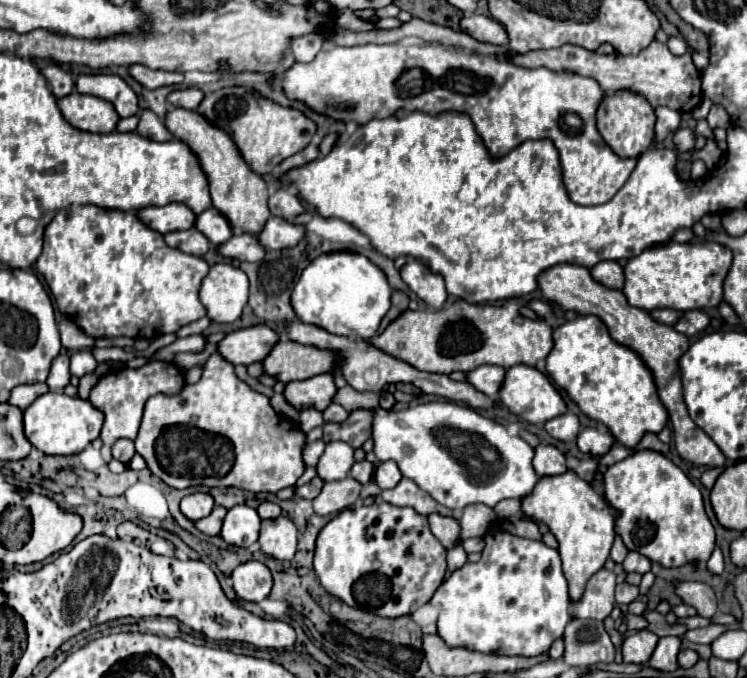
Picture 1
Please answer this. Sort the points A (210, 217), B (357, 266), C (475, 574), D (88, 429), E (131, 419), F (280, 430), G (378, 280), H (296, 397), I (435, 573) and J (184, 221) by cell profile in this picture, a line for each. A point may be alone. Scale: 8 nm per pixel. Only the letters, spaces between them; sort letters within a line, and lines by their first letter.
A
B G
C
D
E
F
H
I
J

